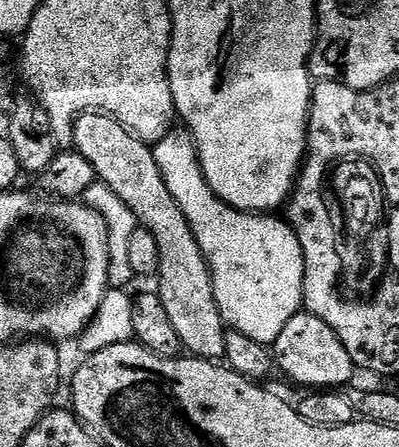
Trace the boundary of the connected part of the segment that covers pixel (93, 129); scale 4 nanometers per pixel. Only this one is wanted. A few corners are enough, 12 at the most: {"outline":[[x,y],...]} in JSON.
{"outline":[[105,112],[72,144],[157,239],[157,294],[192,357],[229,332],[155,150]]}

